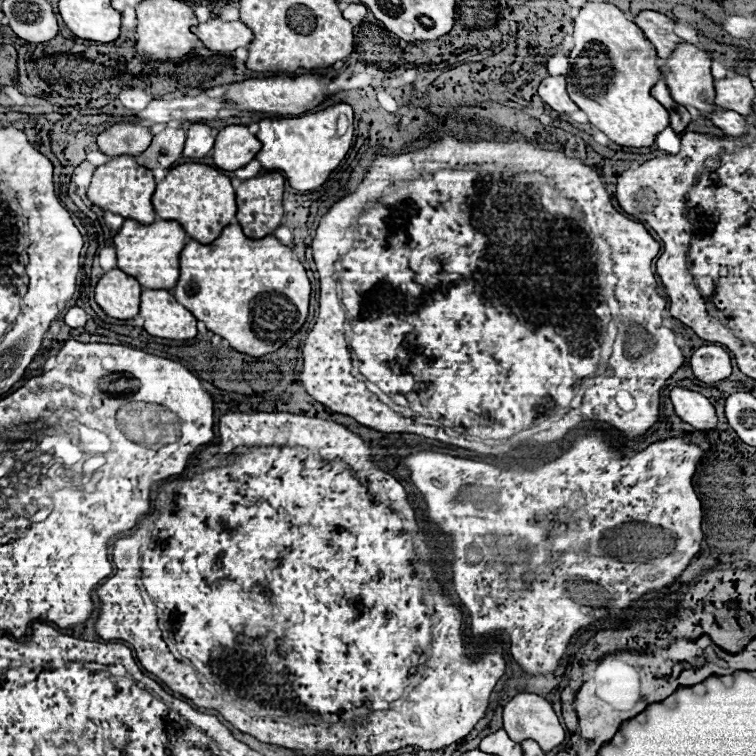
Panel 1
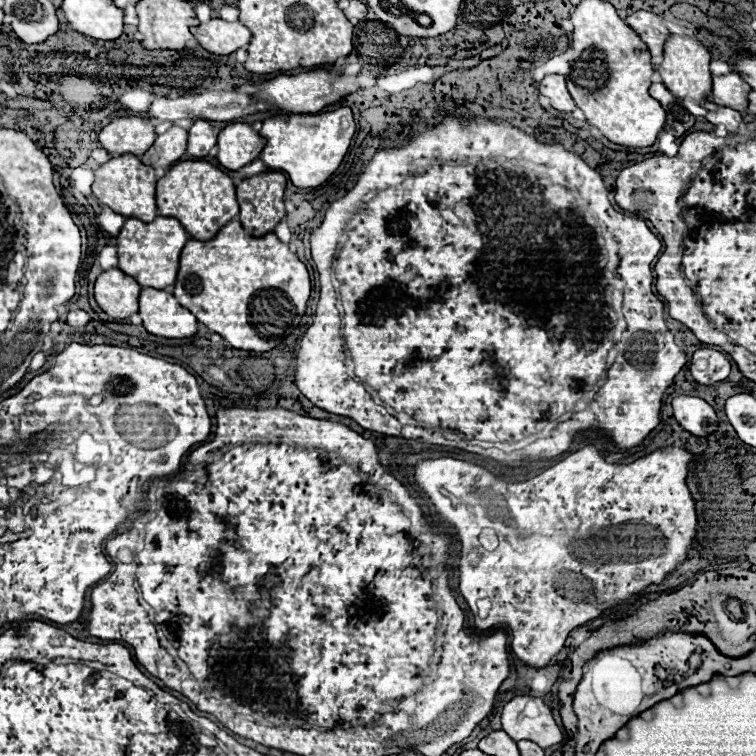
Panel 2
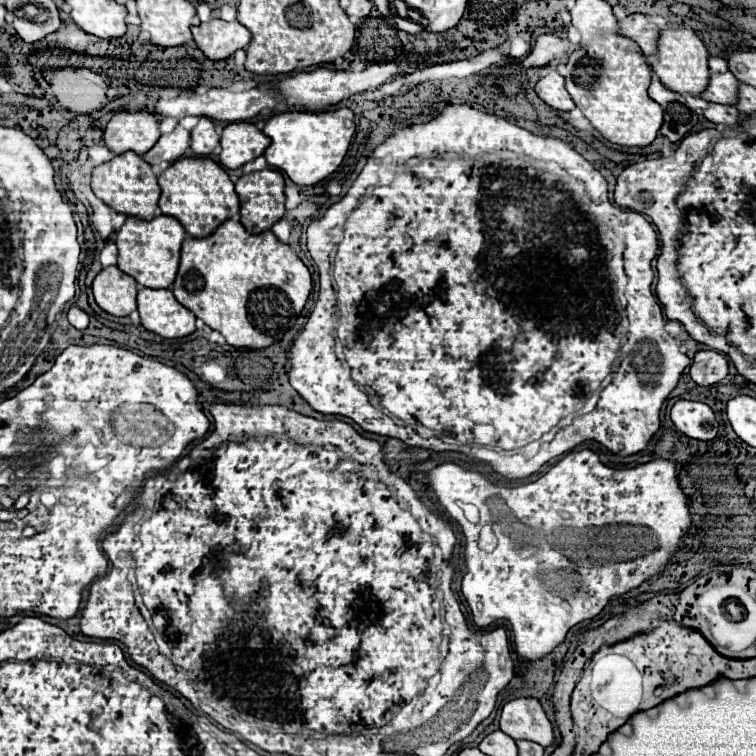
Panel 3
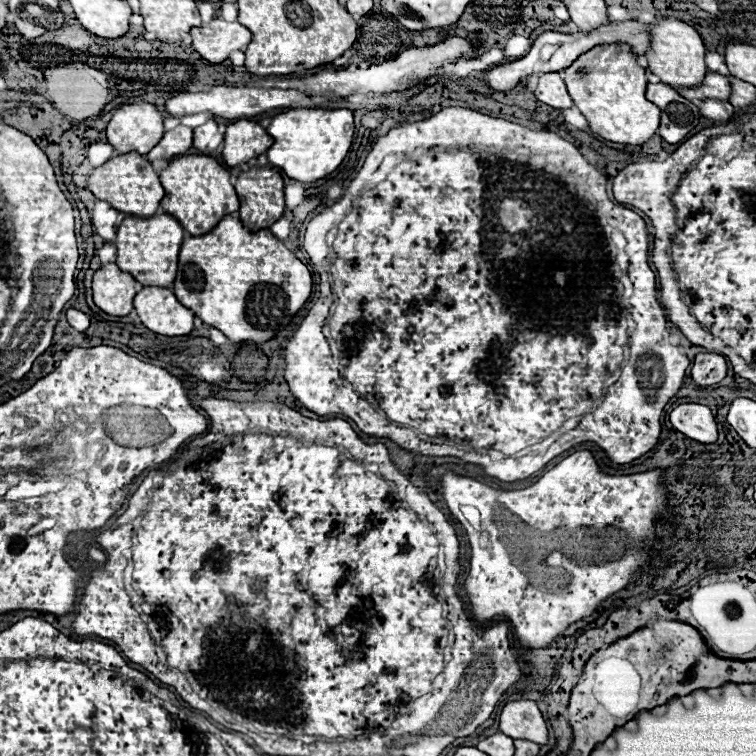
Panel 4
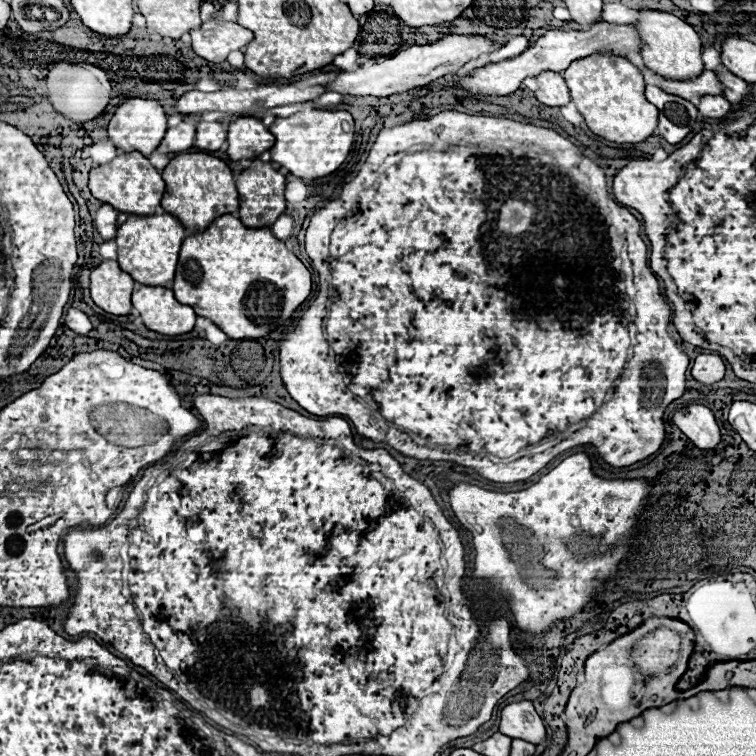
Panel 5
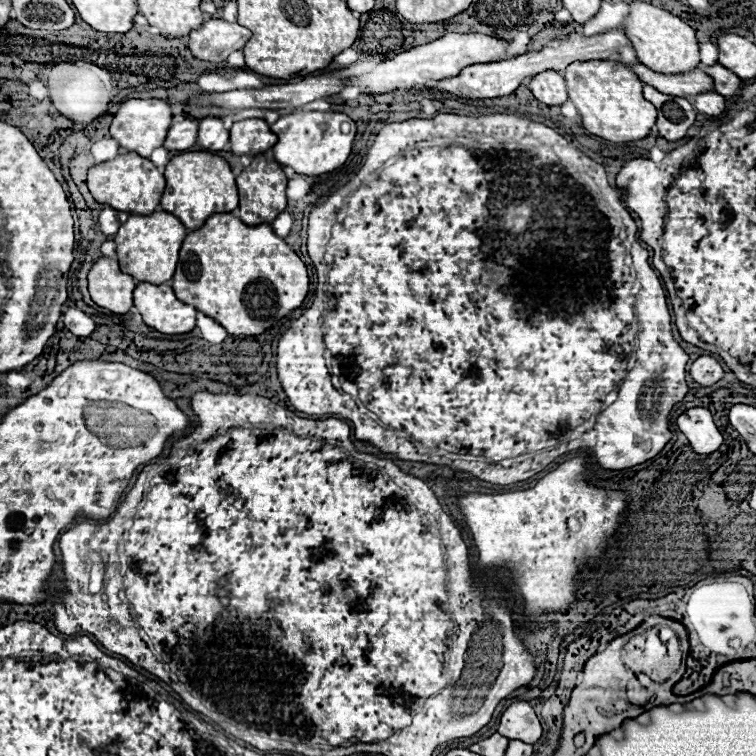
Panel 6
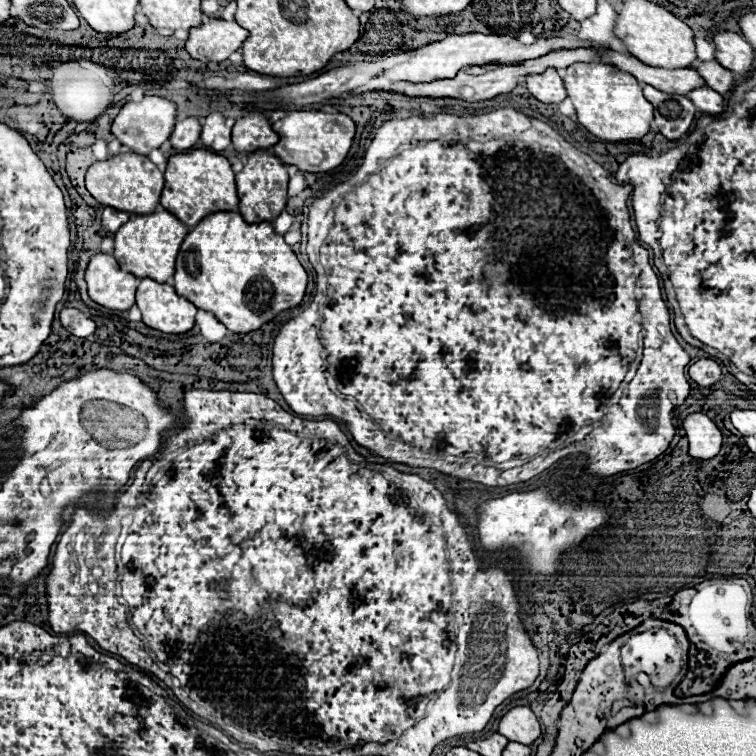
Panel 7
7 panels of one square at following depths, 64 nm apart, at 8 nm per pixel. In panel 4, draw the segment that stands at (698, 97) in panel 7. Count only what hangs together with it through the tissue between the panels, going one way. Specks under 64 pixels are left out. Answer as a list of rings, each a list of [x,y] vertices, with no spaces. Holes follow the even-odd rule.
[[[704,100],[704,106],[700,108],[702,116],[708,120],[716,120],[716,122],[730,122],[734,116],[734,106],[730,102],[722,102],[722,100]]]

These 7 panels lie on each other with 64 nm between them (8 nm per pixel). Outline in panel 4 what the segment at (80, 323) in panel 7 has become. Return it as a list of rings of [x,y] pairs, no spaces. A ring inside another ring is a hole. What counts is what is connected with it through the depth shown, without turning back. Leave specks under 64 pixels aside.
[[[70,308],[70,310],[66,312],[66,320],[68,320],[68,324],[70,324],[74,330],[78,330],[78,332],[86,332],[86,328],[90,326],[90,318],[88,318],[84,312],[76,310],[76,308]]]

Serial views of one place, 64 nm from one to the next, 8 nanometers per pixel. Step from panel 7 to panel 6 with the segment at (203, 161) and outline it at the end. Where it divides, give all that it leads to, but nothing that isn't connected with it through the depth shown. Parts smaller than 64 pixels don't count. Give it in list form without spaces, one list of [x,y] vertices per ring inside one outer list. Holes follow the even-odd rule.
[[[184,152],[174,156],[166,170],[166,190],[162,196],[162,208],[174,214],[188,230],[198,230],[212,214],[232,212],[238,208],[238,190],[234,182],[234,174],[228,162],[220,156],[208,152]]]

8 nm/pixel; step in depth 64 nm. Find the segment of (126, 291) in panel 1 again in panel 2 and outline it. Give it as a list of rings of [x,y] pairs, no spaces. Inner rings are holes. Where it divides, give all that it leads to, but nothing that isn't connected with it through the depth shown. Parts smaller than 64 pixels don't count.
[[[112,268],[98,276],[94,284],[94,298],[98,306],[112,318],[130,318],[138,312],[138,296],[142,286],[126,276],[122,270]]]

